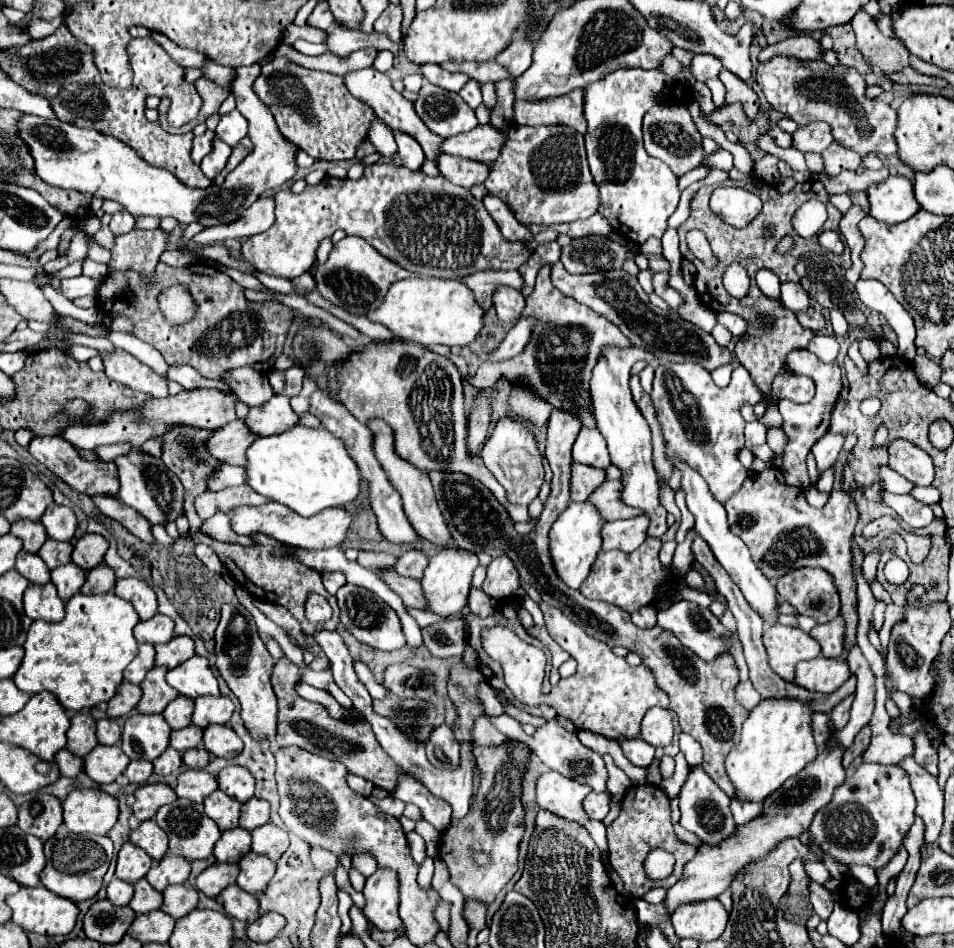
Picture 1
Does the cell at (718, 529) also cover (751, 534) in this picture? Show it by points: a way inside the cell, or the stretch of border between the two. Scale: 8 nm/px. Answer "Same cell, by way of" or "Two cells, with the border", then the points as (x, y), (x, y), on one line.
Two cells, with the border (724, 504), (730, 530), (743, 539), (759, 571), (774, 584)

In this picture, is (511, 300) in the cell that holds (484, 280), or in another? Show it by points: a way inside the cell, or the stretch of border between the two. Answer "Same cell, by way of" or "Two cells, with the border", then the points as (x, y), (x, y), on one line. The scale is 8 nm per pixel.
Two cells, with the border (493, 305), (492, 298), (495, 294), (495, 291), (498, 290), (499, 287), (511, 286), (513, 289), (522, 292)

